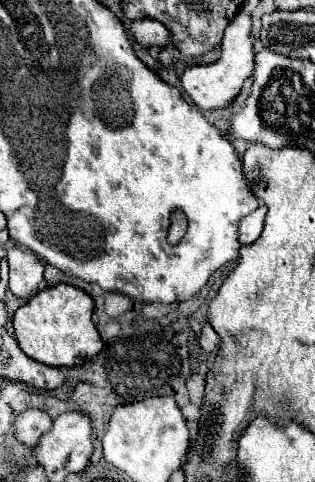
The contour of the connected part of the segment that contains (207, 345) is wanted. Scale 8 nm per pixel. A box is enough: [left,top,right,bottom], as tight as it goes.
[199,320,219,352]

